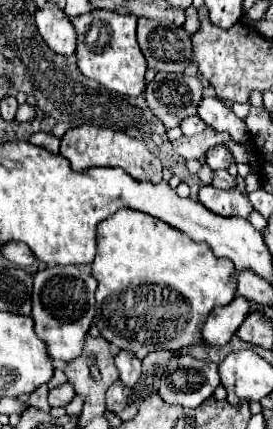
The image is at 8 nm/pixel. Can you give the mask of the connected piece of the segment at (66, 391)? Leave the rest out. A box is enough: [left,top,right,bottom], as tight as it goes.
[49,383,75,407]

